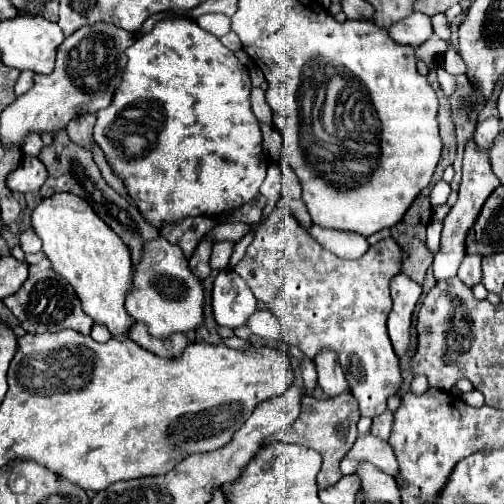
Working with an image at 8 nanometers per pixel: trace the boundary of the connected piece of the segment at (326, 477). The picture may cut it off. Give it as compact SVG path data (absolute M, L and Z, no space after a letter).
M343 393L343 395L333 397L333 399L315 399L313 395L305 395L301 401L301 413L299 413L297 421L287 431L265 439L263 445L283 441L283 443L295 443L295 445L303 445L303 447L311 447L311 449L319 451L319 455L323 457L323 465L321 465L321 471L317 475L317 485L319 485L319 489L327 489L341 479L339 463L357 439L355 425L359 421L359 417L361 415L357 409L357 401L351 393Z

